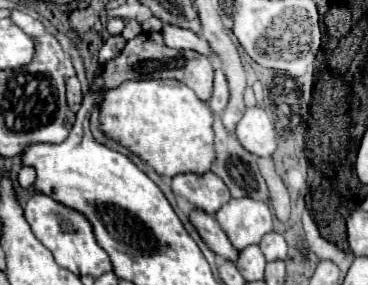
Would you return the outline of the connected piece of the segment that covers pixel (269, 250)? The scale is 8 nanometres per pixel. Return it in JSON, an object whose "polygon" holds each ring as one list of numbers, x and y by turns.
{"polygon":[[270,231,262,237,260,241,260,249,264,253,264,257,268,261,274,261,274,259,286,259,286,241,280,233,276,231]]}

